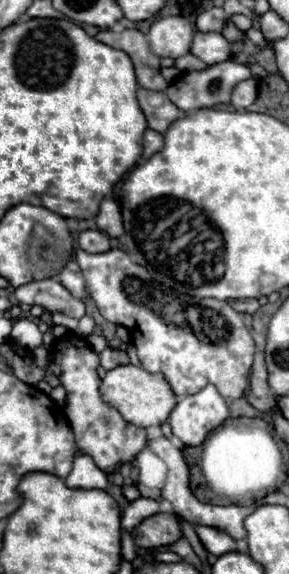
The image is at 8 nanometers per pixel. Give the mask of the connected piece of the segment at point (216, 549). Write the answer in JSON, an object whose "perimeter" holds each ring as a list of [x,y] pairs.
{"perimeter":[[[195,526],[197,536],[201,538],[205,550],[213,556],[221,556],[227,552],[237,550],[235,540],[231,536],[227,536],[227,532],[219,530],[219,528],[211,528],[211,526]]]}

